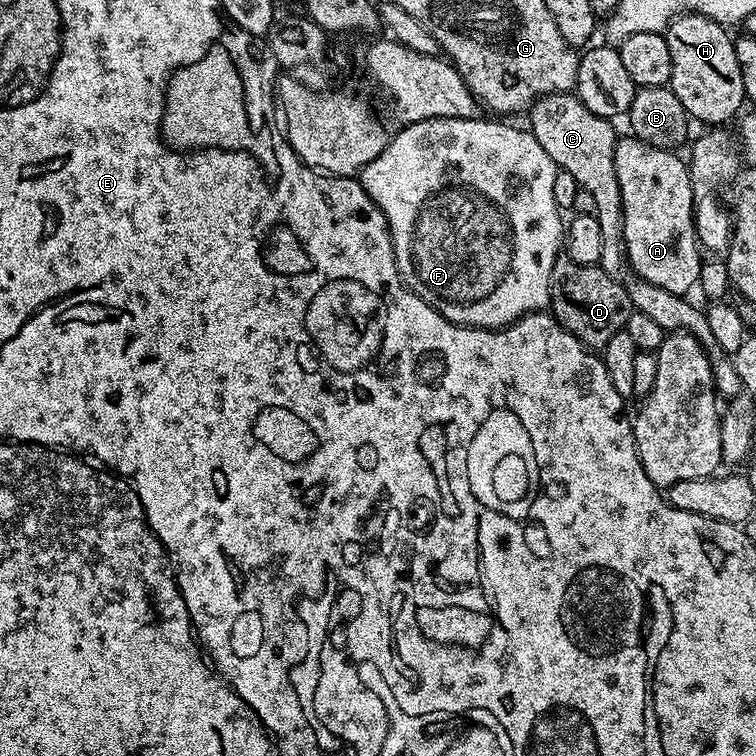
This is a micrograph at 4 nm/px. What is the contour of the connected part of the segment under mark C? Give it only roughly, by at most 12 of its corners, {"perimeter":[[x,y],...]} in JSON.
{"perimeter":[[567,92],[530,109],[532,137],[594,196],[598,267],[625,271],[618,133]]}

